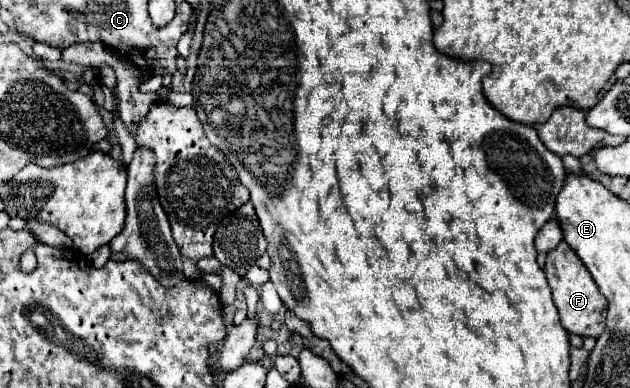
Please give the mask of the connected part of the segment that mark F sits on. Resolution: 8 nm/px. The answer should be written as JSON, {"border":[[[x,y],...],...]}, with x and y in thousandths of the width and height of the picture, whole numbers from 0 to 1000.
{"border":[[[892,621],[883,642],[876,642],[870,652],[863,698],[867,698],[867,719],[876,740],[876,760],[879,760],[883,796],[889,807],[892,843],[902,858],[914,858],[921,869],[949,869],[959,853],[959,817],[962,817],[965,776],[956,765],[940,709],[933,704],[927,678],[917,668],[917,657],[905,642],[905,631],[898,621]]]}

